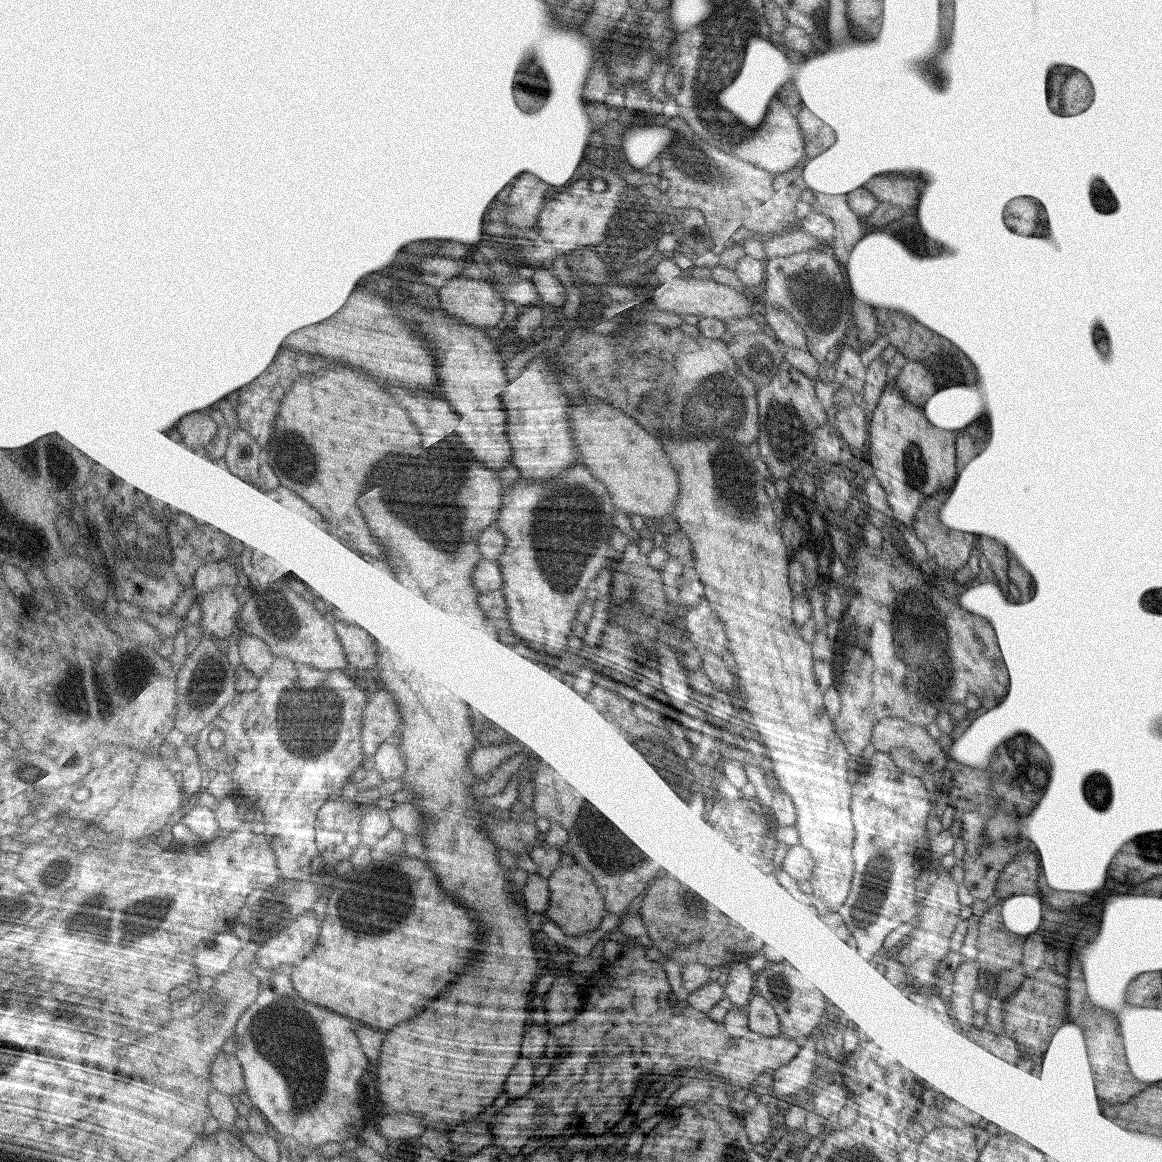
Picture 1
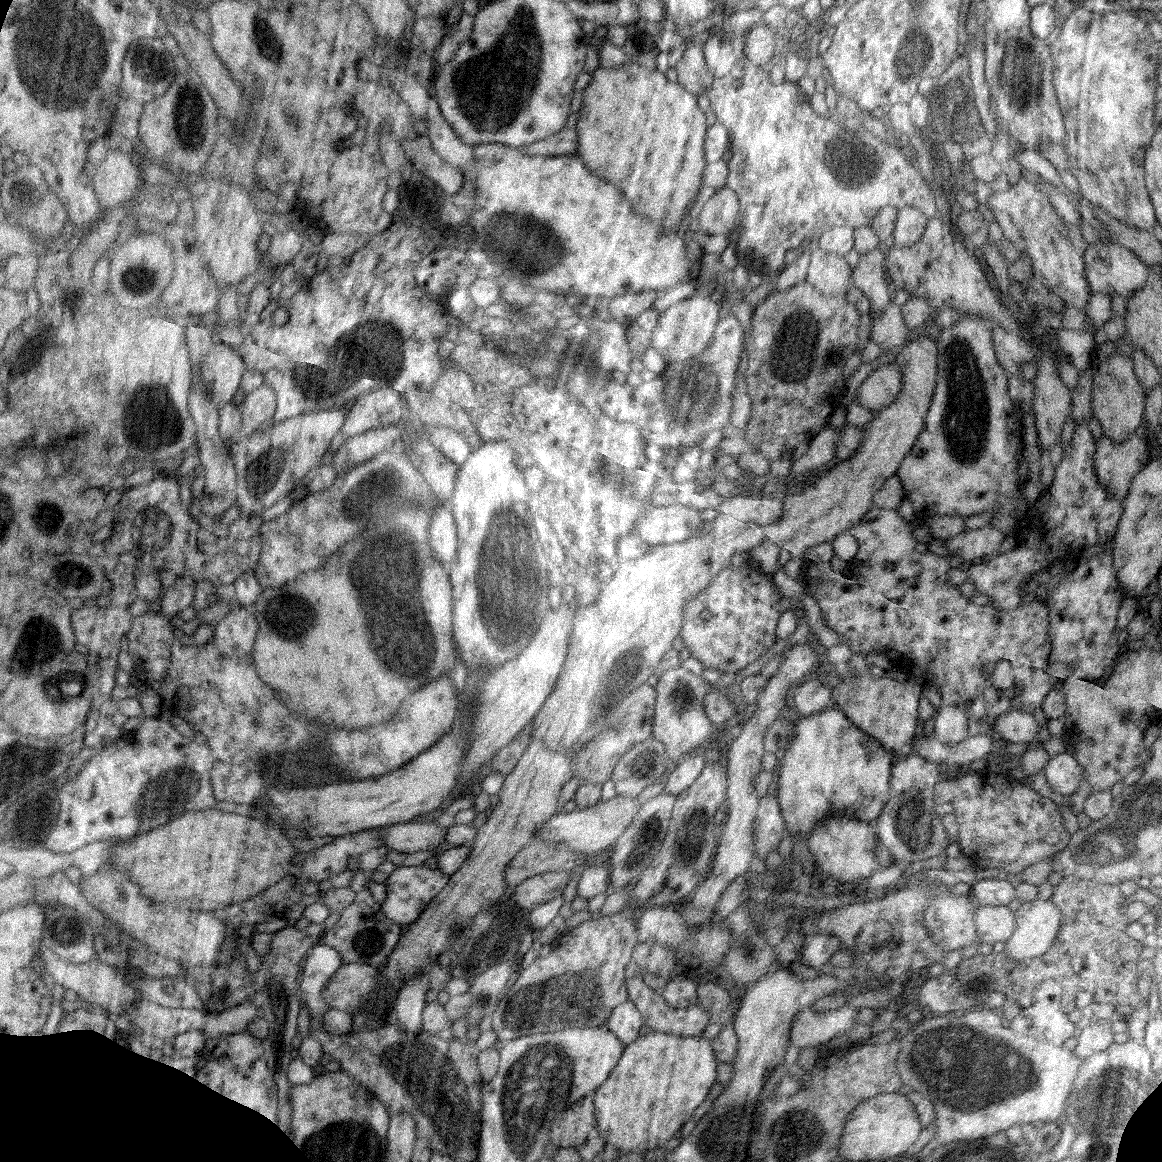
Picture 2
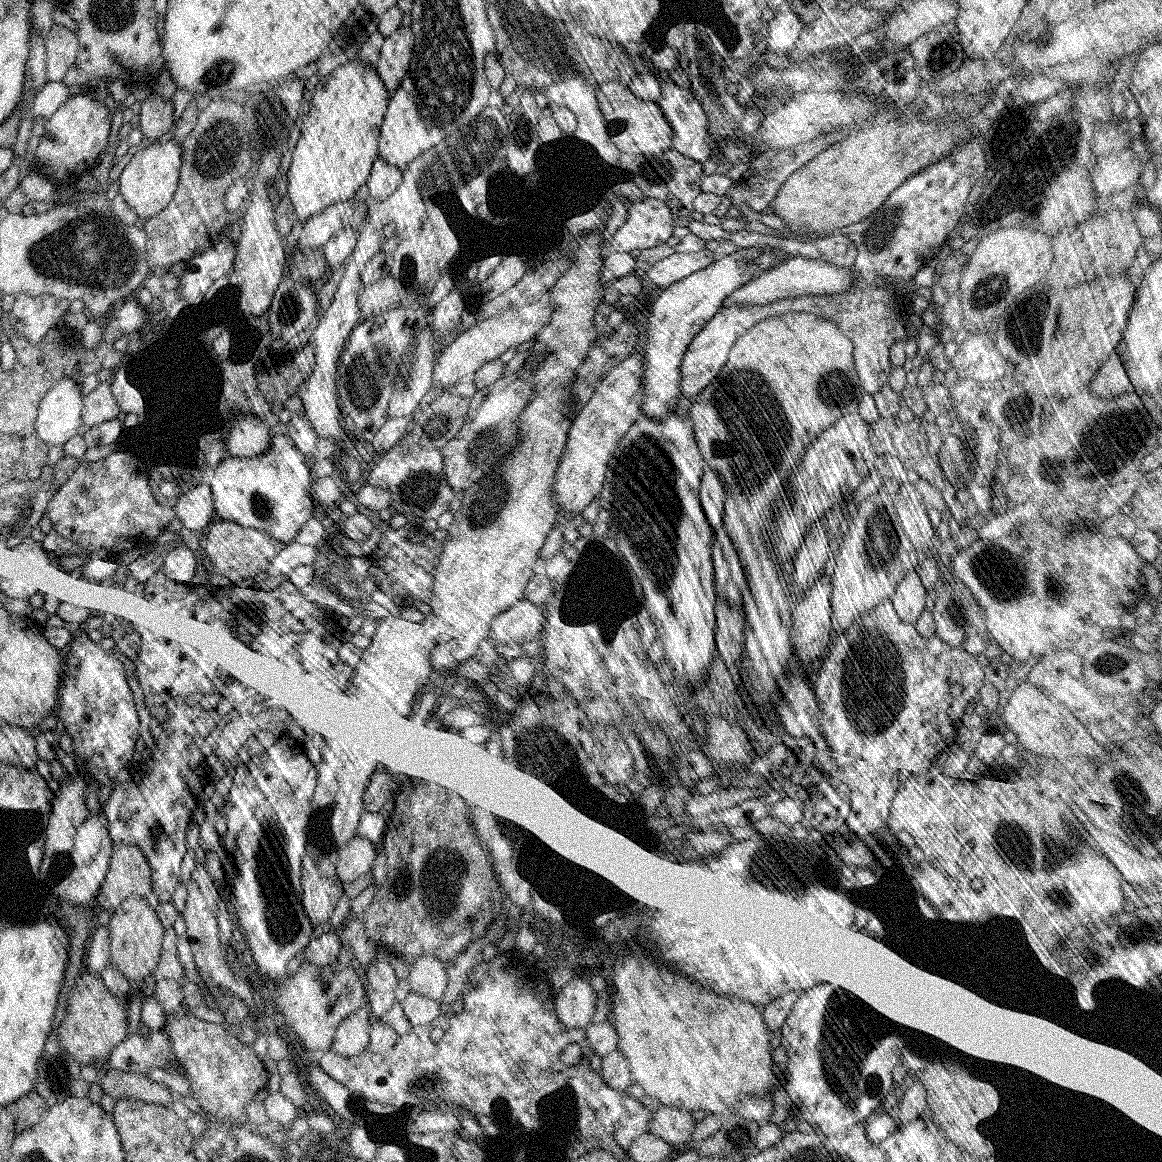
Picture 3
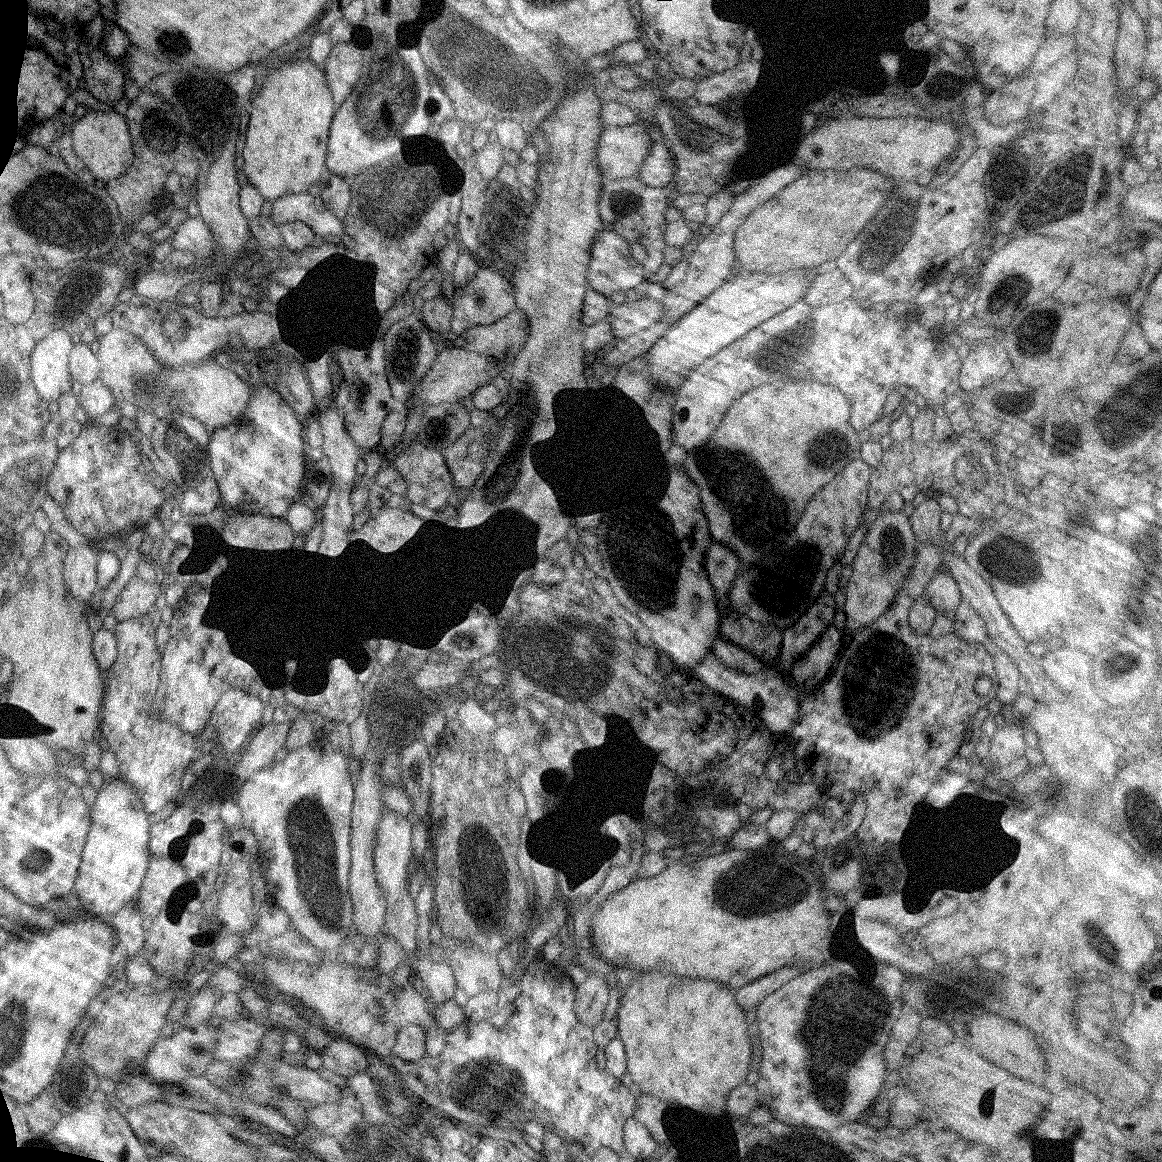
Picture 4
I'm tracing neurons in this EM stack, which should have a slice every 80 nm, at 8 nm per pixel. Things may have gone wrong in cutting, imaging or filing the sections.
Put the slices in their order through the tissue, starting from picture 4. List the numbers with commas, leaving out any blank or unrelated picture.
4, 2, 3, 1

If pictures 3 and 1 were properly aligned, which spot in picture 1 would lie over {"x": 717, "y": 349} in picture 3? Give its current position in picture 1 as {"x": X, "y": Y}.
{"x": 429, "y": 431}

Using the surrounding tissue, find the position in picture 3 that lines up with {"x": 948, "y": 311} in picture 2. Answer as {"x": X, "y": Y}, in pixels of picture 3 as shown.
{"x": 296, "y": 960}

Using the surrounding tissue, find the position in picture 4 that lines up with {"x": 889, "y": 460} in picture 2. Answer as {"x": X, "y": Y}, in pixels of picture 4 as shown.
{"x": 363, "y": 774}

